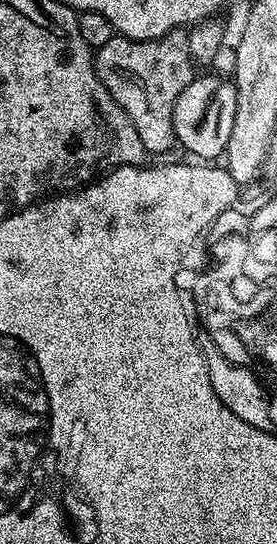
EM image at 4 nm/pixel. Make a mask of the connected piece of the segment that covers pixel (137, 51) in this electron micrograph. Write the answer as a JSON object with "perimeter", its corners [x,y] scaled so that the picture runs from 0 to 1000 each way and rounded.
{"perimeter":[[[625,57],[556,75],[484,75],[469,68],[412,64],[383,86],[343,92],[339,118],[383,167],[397,167],[426,197],[455,204],[469,226],[484,226],[484,241],[498,241],[498,256],[513,256],[523,283],[592,281],[639,265],[628,189],[643,189],[643,175],[686,160],[700,140],[679,77],[646,59]]]}

